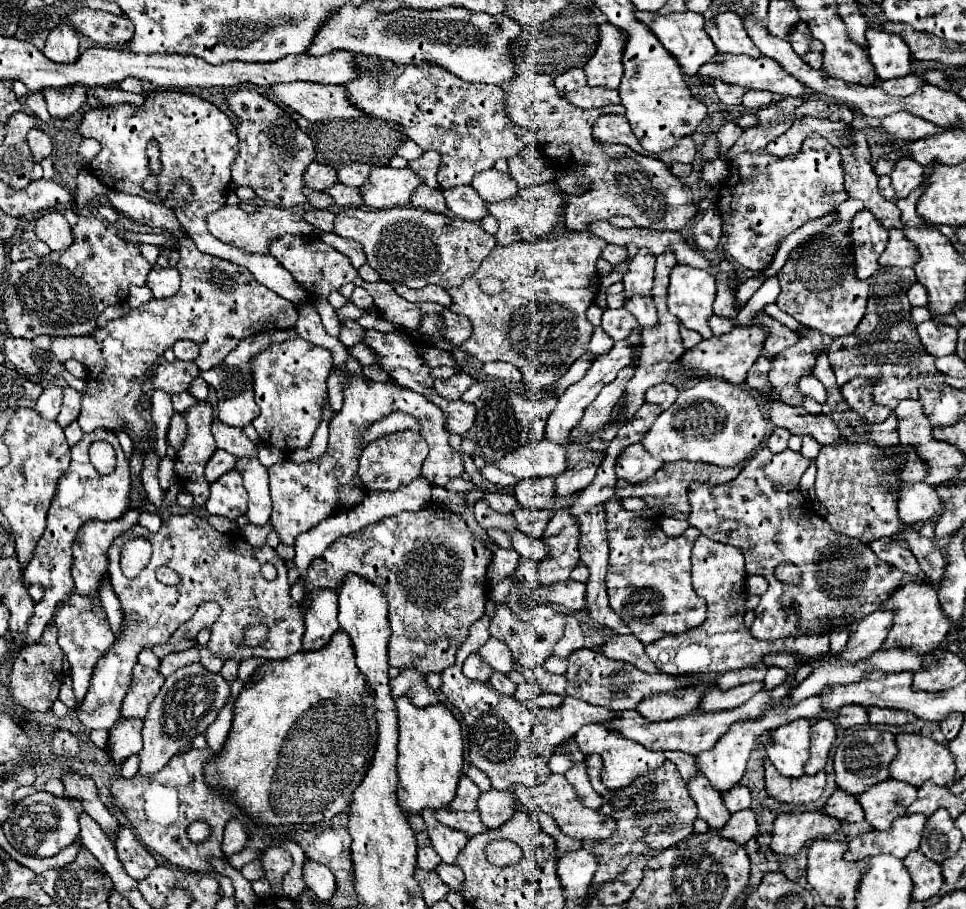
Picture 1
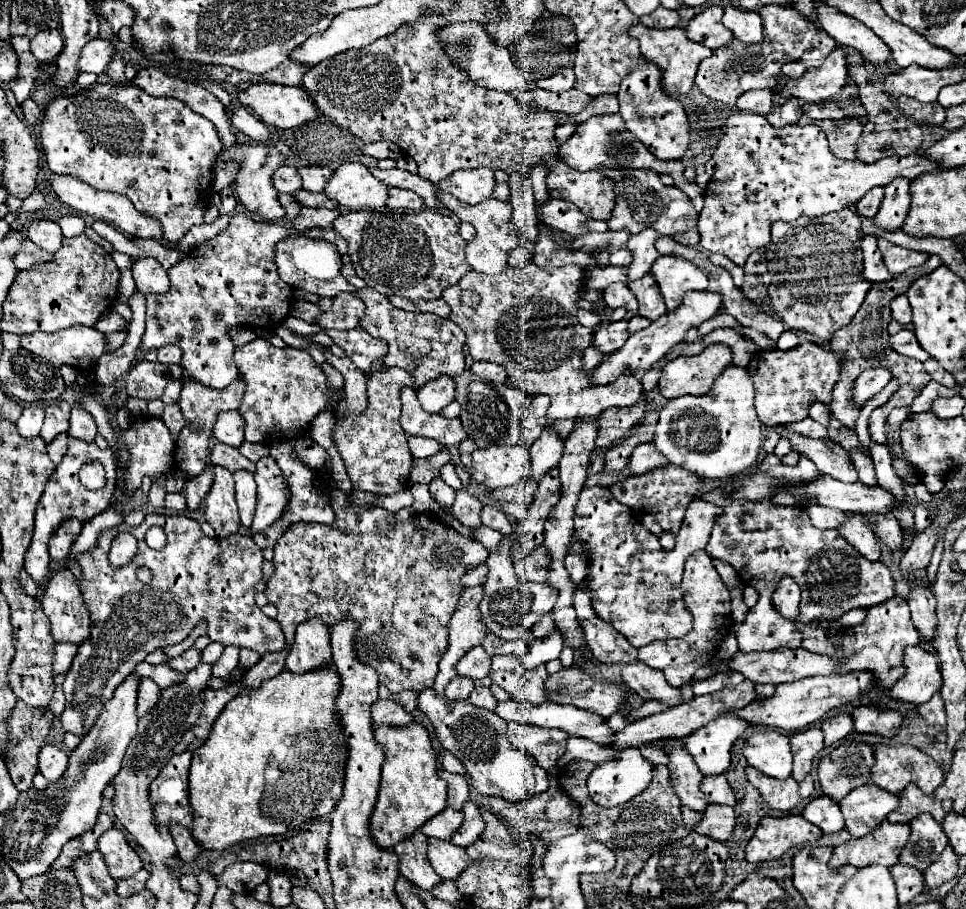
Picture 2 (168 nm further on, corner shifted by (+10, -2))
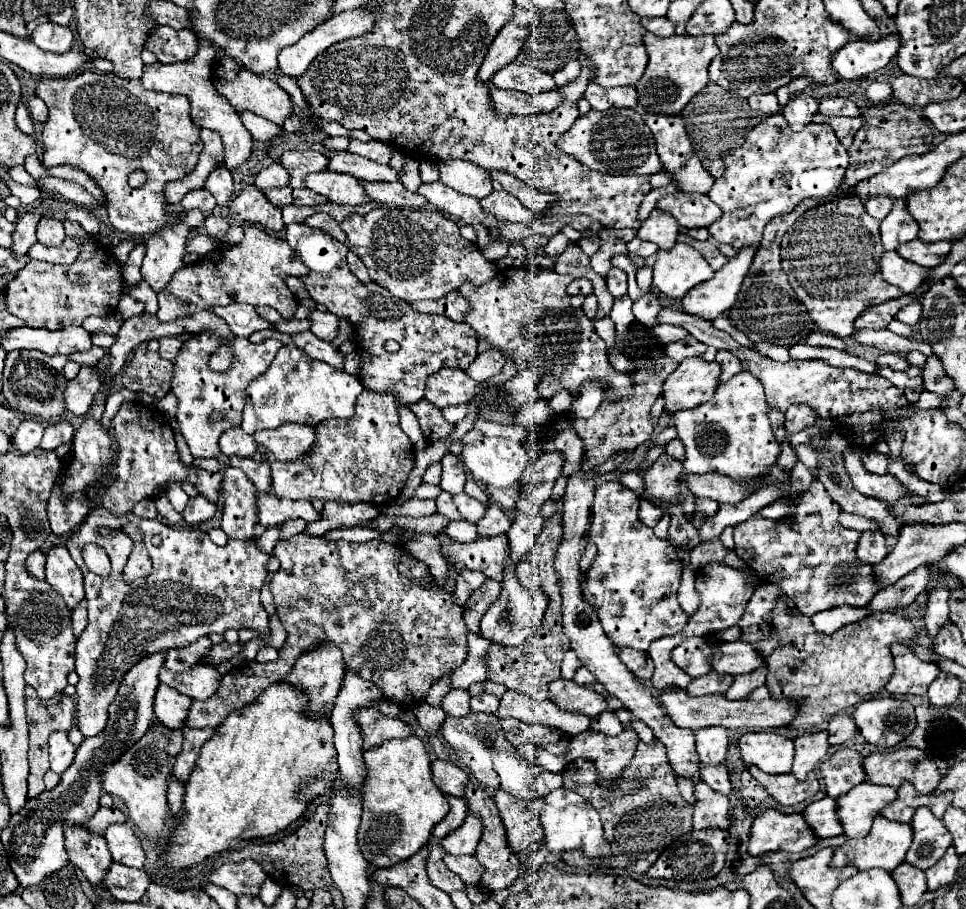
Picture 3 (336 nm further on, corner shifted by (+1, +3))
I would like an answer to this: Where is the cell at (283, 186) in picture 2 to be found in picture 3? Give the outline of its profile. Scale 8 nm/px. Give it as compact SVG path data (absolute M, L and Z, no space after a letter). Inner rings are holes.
M270 164L268 168L260 170L260 172L254 176L254 180L252 180L252 184L254 184L256 188L260 188L260 190L286 186L286 182L288 182L288 172L286 172L280 164Z

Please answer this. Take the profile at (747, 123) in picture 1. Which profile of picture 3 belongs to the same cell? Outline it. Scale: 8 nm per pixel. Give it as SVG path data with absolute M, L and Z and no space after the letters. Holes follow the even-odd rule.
M774 114L774 116L760 120L758 126L754 126L748 132L746 142L738 150L724 156L724 162L726 162L724 176L718 178L712 190L708 192L708 196L722 208L724 214L708 230L710 230L710 236L714 236L718 242L726 242L734 246L736 250L740 250L742 246L758 246L764 226L772 218L792 212L794 206L798 206L802 200L806 198L814 198L820 202L834 200L836 190L848 168L848 152L842 148L842 144L838 142L836 134L832 132L828 124L812 122L802 132L792 132L784 116Z

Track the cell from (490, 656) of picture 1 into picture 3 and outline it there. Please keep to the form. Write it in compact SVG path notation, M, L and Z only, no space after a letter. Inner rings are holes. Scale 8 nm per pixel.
M472 632L466 634L466 640L468 640L468 658L460 668L454 670L450 678L450 688L466 690L476 682L486 680L486 652L490 642Z

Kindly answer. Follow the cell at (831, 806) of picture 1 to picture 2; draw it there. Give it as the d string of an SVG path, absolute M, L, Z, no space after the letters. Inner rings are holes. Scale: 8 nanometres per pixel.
M819 795L815 797L801 813L809 823L817 825L823 833L833 833L845 827L841 809L835 801L831 801L831 797L827 795Z

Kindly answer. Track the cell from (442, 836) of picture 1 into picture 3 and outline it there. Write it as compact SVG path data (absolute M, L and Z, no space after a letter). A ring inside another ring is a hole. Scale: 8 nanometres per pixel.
M446 854L444 864L468 884L480 882L480 876L484 874L484 868L476 860L476 856L452 856L452 854Z

